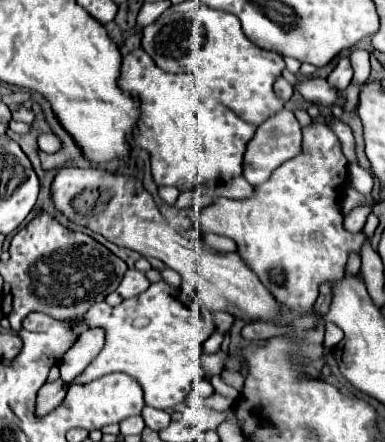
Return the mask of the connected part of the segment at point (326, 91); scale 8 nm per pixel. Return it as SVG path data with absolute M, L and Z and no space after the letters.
M318 77L298 83L296 89L300 91L300 95L306 101L316 103L316 105L334 105L342 97L342 93L338 93L338 89L330 87L326 79L318 79Z

